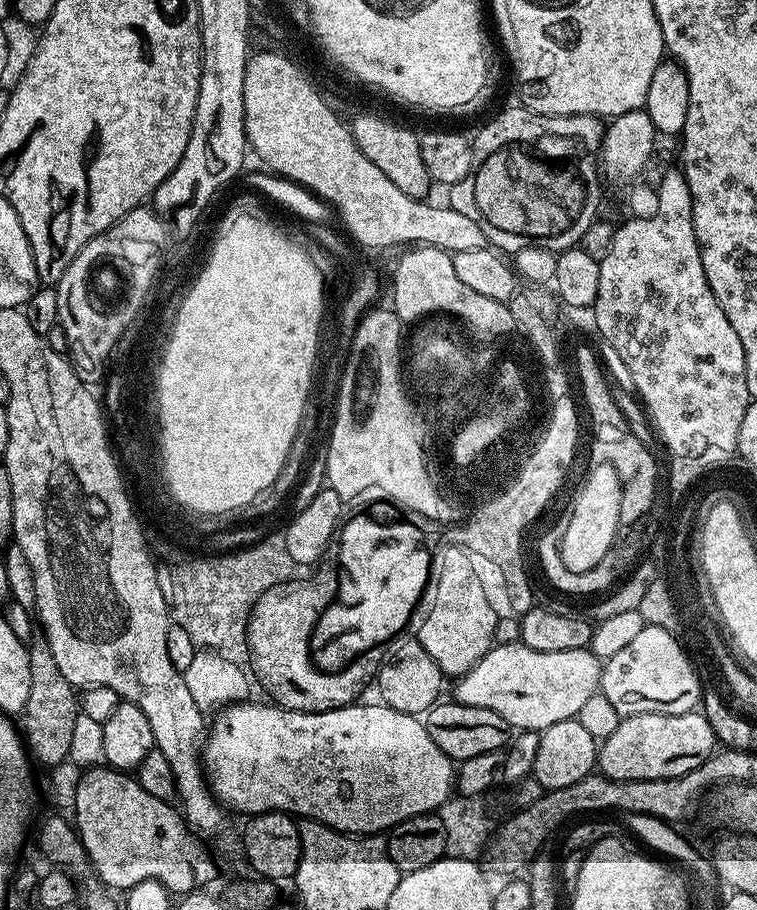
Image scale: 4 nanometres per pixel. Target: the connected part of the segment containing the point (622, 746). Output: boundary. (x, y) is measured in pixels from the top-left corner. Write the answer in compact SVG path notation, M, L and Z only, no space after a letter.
M702 711L686 714L638 714L621 719L618 730L598 748L598 768L611 780L669 780L701 768L717 751L714 730Z

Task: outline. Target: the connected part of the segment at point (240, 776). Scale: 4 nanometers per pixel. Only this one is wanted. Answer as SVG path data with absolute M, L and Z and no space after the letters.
M241 702L229 704L227 708L219 709L207 729L202 745L202 763L206 773L209 788L213 796L220 801L225 809L233 808L236 812L248 812L249 817L257 816L260 812L287 812L296 818L317 820L330 826L336 832L345 834L384 834L411 816L427 816L435 813L446 803L454 792L454 781L458 775L454 762L442 750L438 750L434 738L430 738L427 723L423 719L402 714L398 710L388 707L383 702L364 704L357 702L348 704L344 708L331 708L325 712L292 712L289 708L281 708L271 702L252 704Z

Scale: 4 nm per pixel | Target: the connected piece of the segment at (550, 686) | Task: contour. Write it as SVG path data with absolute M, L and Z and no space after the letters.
M519 642L515 644L496 644L470 671L468 671L468 673L466 673L466 675L459 677L459 679L455 681L456 696L454 696L454 700L455 703L465 704L466 706L478 706L486 710L494 710L494 714L498 714L502 717L513 729L543 730L554 726L554 722L562 722L563 720L575 718L578 714L578 710L582 710L582 705L584 705L595 692L600 691L601 671L602 661L600 657L592 652L591 647L579 648L578 650L558 650L558 654L542 654L542 650L530 650L530 646Z

